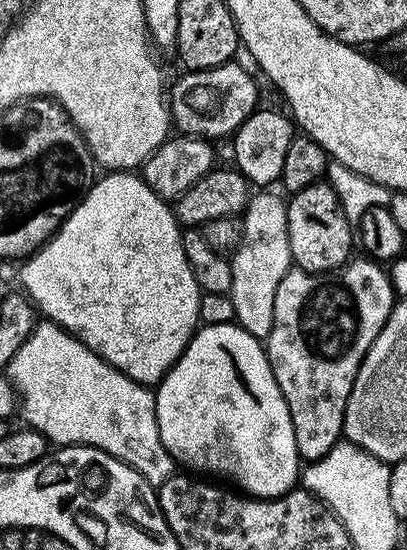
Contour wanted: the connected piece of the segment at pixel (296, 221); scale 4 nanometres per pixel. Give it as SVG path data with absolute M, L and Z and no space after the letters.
M322 179L311 183L303 191L292 194L288 198L287 239L293 256L292 264L308 273L332 273L350 260L349 253L355 249L355 229L347 219L343 207L339 203L339 195L335 195L328 180Z

